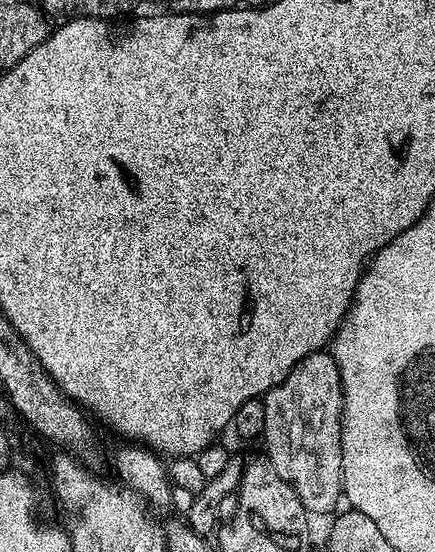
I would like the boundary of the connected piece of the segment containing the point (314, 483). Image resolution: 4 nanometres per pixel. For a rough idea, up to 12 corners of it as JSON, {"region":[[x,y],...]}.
{"region":[[331,352],[265,393],[268,464],[309,514],[344,491]]}

